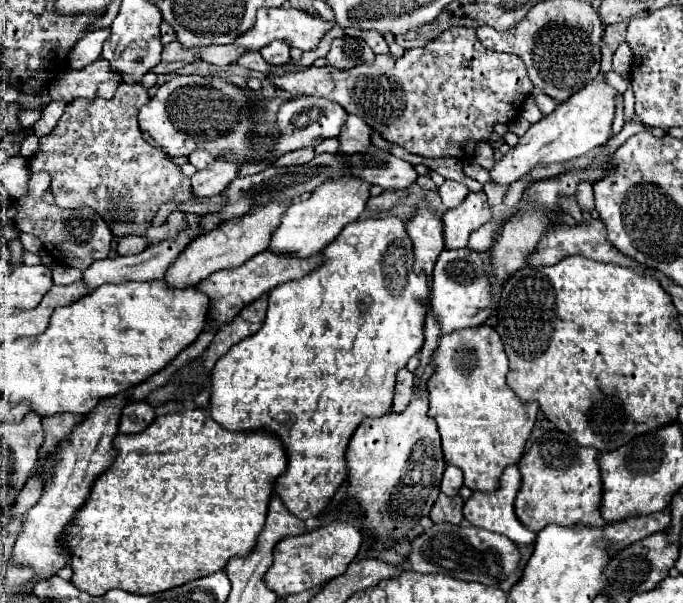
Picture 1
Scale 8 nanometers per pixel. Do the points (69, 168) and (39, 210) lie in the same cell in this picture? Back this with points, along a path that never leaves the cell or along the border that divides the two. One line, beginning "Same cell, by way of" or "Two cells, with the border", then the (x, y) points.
Two cells, with the border (31, 172), (48, 171), (50, 173), (50, 192)

